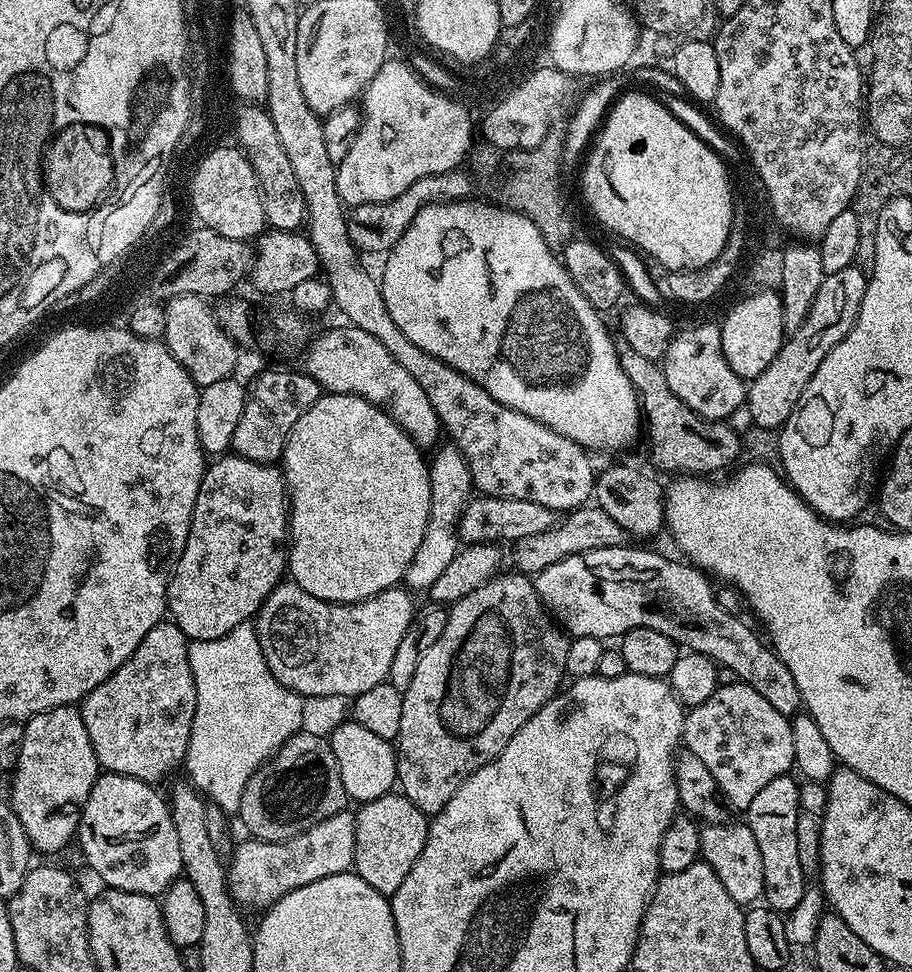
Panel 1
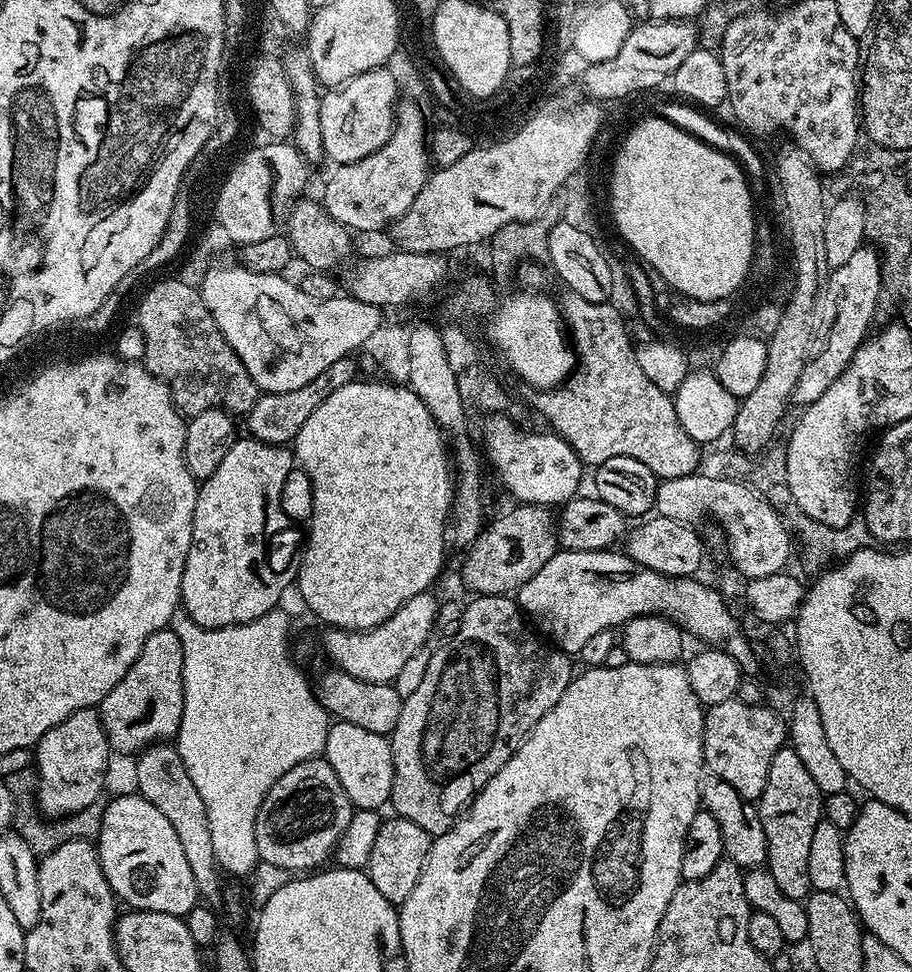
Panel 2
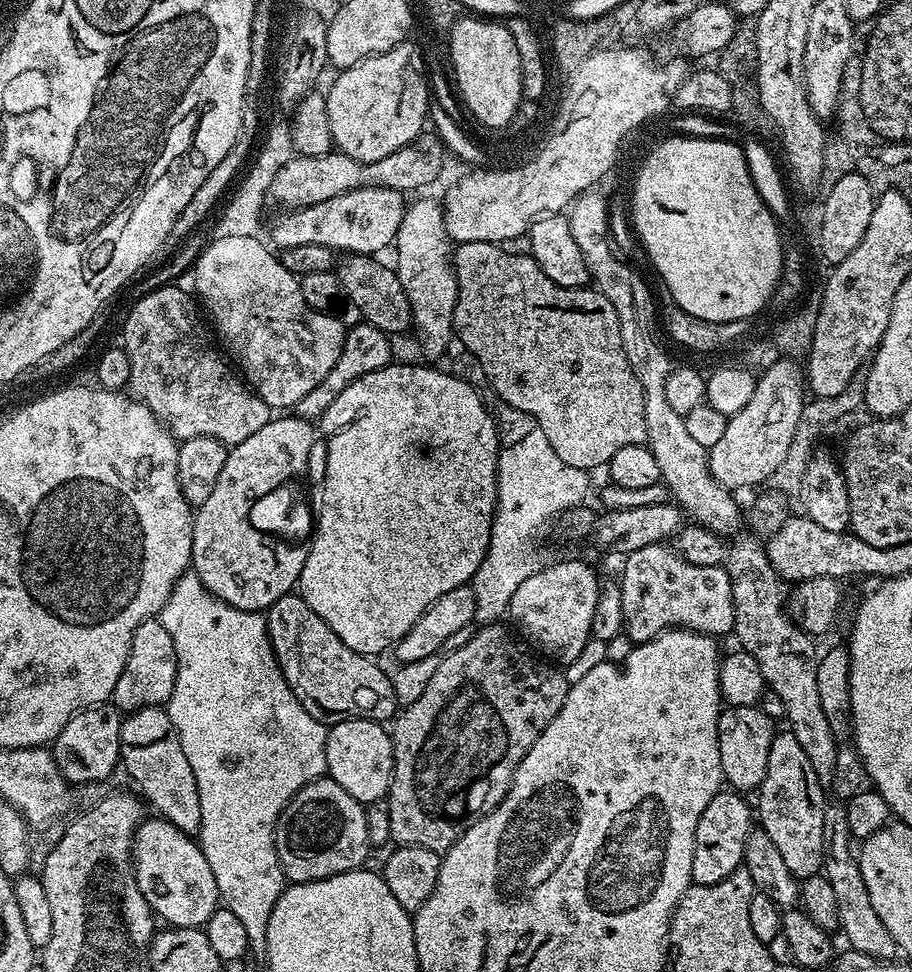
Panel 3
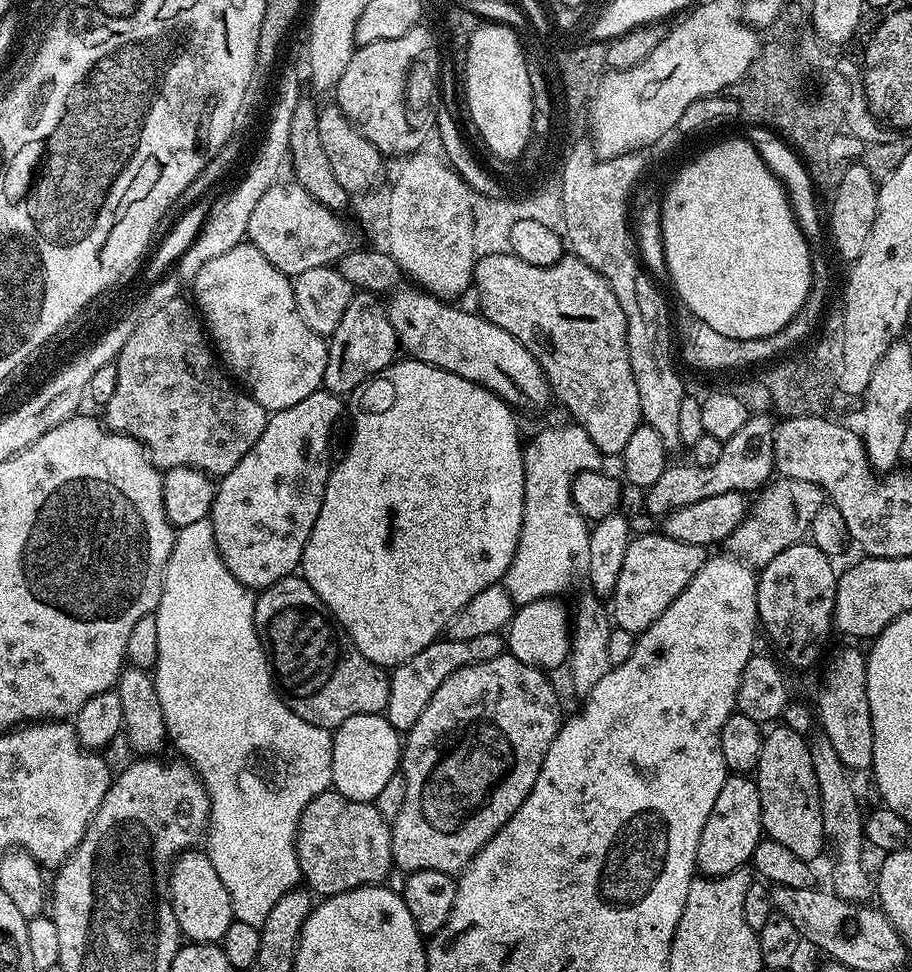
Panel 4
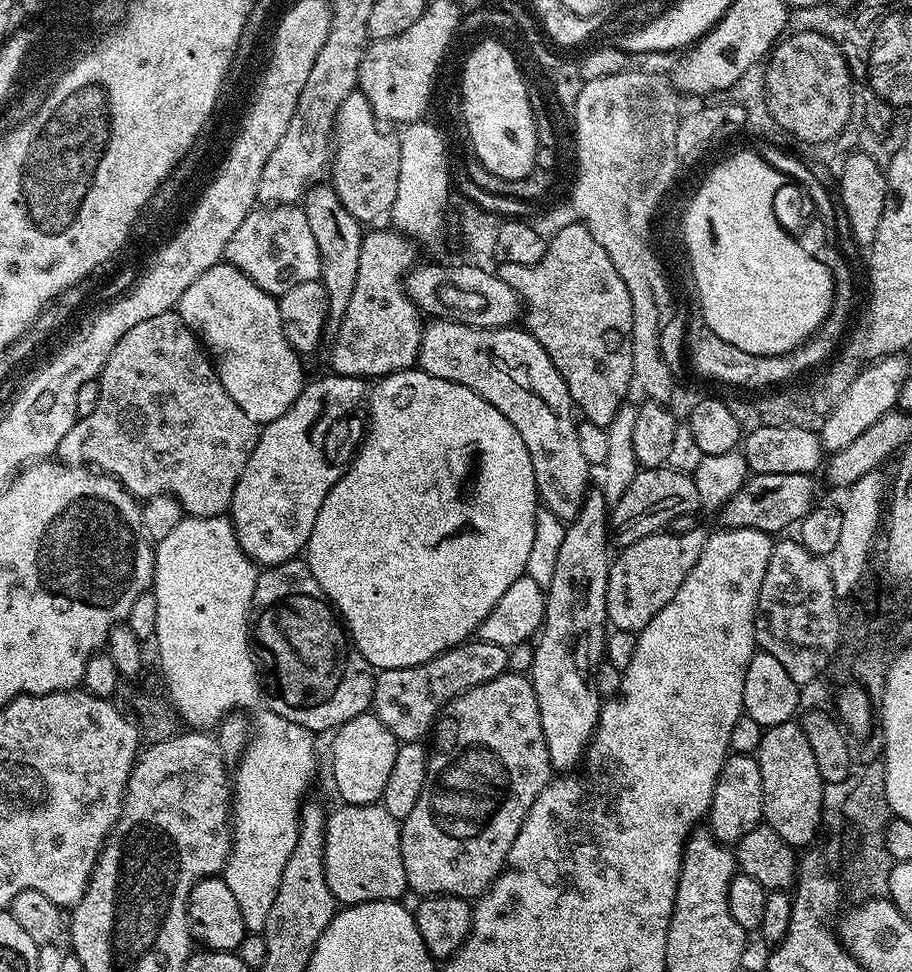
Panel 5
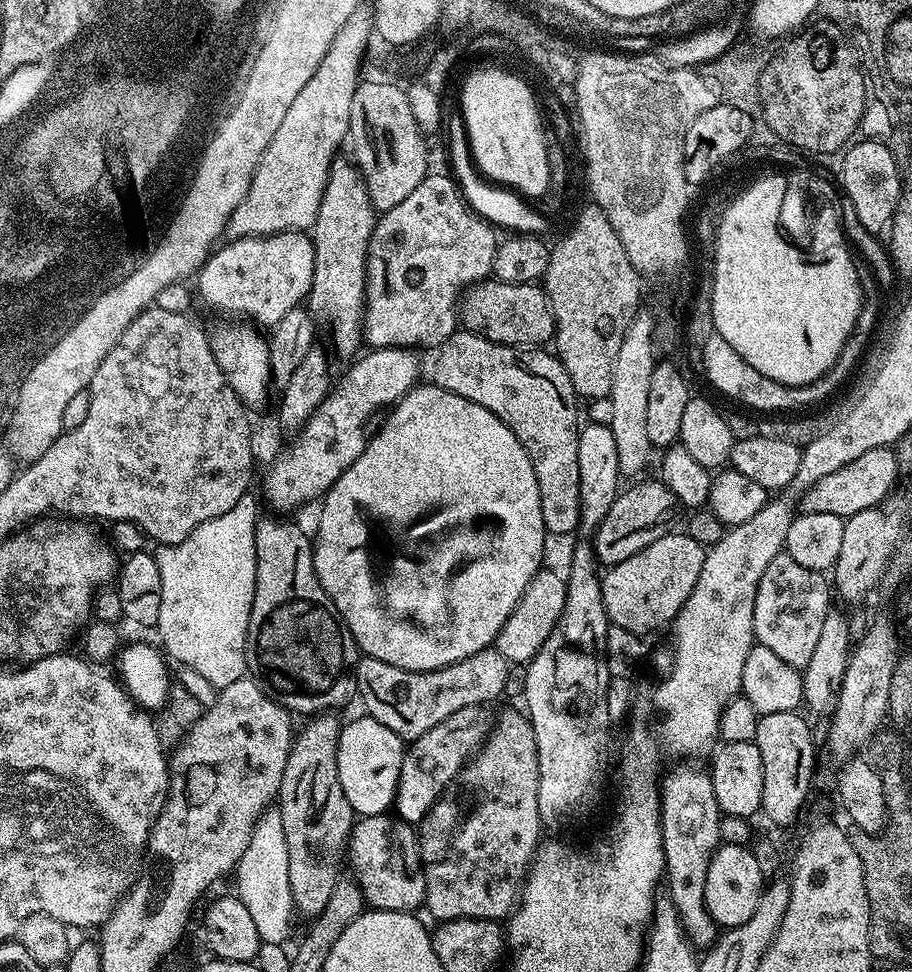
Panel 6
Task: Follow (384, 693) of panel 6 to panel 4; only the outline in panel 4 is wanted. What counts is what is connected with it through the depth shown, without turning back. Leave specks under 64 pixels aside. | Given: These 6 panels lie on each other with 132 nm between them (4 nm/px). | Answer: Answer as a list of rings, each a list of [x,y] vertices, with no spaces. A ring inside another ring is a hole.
[[[499,632],[494,634],[481,634],[479,638],[469,640],[449,640],[441,638],[430,642],[426,650],[418,650],[414,658],[406,658],[406,662],[397,664],[391,669],[388,681],[390,682],[390,698],[386,702],[383,715],[388,717],[390,726],[394,726],[397,732],[406,734],[418,722],[422,710],[434,698],[434,690],[454,674],[462,666],[470,666],[478,662],[486,662],[490,658],[498,658],[505,655],[506,640]]]

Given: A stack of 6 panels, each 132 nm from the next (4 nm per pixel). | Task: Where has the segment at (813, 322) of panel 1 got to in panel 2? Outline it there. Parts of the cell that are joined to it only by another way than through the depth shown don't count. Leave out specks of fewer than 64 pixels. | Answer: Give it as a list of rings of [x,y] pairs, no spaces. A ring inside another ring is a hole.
[[[865,246],[860,248],[842,266],[831,269],[831,273],[835,274],[836,276],[836,288],[844,288],[844,308],[840,308],[840,320],[836,320],[836,328],[832,328],[832,340],[822,340],[822,350],[824,350],[824,353],[822,353],[821,356],[813,355],[811,359],[809,359],[808,365],[802,370],[802,375],[800,375],[798,378],[798,382],[792,391],[791,403],[793,405],[800,404],[799,406],[807,406],[809,404],[813,404],[814,402],[818,402],[818,398],[822,398],[822,394],[826,394],[826,390],[830,390],[830,386],[840,377],[842,370],[846,370],[846,366],[854,358],[854,354],[860,349],[860,345],[868,339],[870,335],[870,329],[868,329],[868,327],[871,326],[872,319],[874,319],[876,316],[876,307],[878,307],[880,304],[880,284],[883,285],[885,283],[885,278],[882,271],[882,256],[875,247]]]

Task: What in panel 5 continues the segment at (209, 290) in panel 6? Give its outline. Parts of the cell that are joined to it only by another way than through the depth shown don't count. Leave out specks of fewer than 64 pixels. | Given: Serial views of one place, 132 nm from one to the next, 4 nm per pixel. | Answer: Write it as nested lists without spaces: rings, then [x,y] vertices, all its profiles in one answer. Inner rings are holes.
[[[296,204],[264,206],[246,214],[242,226],[226,242],[224,260],[277,298],[290,286],[298,286],[298,282],[321,279],[318,244],[303,207]]]

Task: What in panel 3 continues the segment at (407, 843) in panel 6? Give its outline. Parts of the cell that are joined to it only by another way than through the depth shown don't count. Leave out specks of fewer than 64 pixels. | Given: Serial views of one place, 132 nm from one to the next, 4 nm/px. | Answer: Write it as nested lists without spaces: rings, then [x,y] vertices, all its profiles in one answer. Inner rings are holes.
[[[321,778],[302,786],[294,798],[280,811],[276,819],[276,853],[284,871],[285,881],[293,884],[318,882],[343,872],[355,872],[365,867],[364,859],[368,856],[368,814],[365,805],[357,802],[338,782],[331,778]]]

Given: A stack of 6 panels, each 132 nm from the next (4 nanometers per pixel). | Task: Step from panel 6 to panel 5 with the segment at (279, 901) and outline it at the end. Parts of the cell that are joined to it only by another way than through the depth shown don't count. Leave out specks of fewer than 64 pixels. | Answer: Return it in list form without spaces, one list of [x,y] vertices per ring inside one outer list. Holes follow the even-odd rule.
[[[261,710],[244,753],[231,773],[232,849],[222,879],[238,901],[242,922],[249,933],[263,933],[270,906],[274,906],[278,894],[278,882],[282,882],[282,870],[286,870],[294,842],[298,842],[304,791],[316,776],[316,740],[306,726]]]

